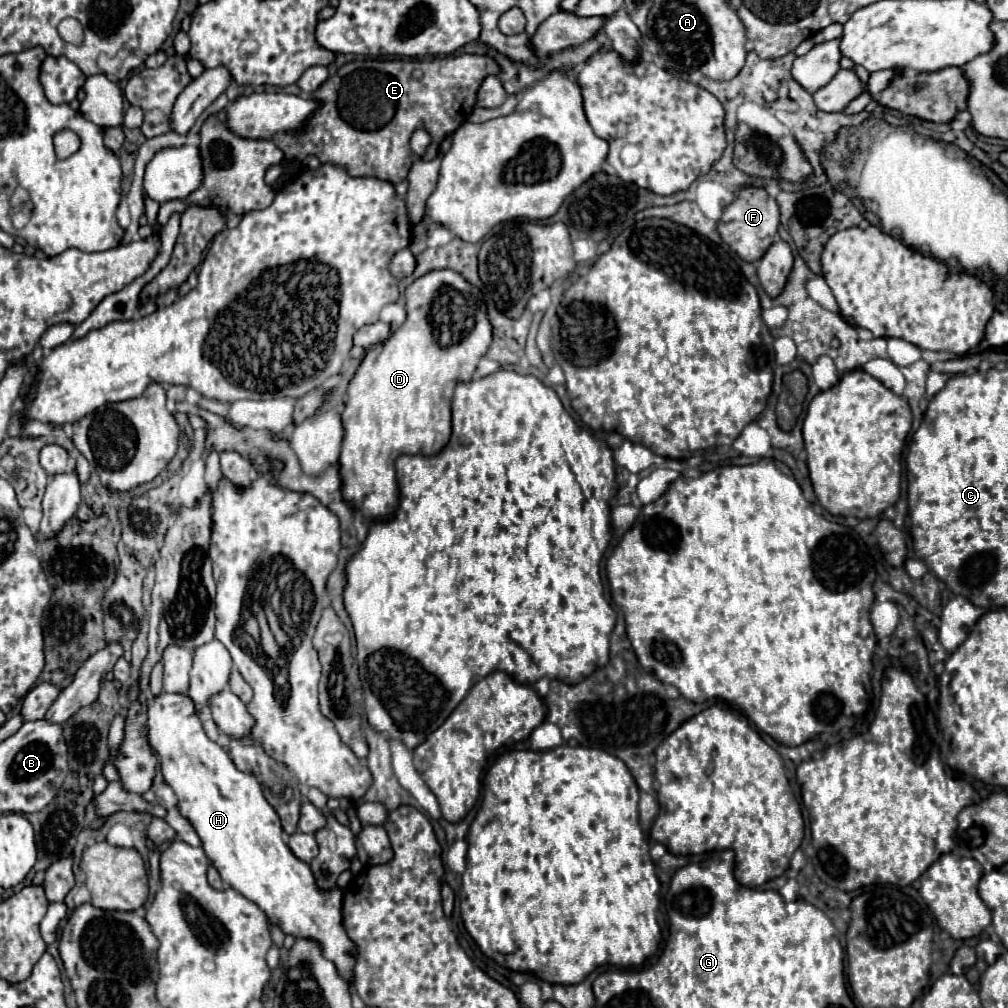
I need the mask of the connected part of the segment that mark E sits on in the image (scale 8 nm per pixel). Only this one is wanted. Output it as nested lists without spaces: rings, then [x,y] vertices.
[[[450,55],[442,59],[426,61],[352,61],[342,65],[336,75],[326,79],[322,87],[314,93],[314,99],[322,101],[306,129],[298,135],[278,133],[274,137],[276,145],[284,151],[286,159],[302,161],[306,155],[316,155],[320,163],[344,165],[354,177],[378,177],[390,183],[400,183],[406,179],[414,155],[410,149],[410,137],[416,129],[426,129],[432,137],[430,141],[430,161],[438,155],[438,145],[444,137],[452,135],[468,117],[476,103],[476,91],[484,77],[498,75],[500,67],[496,61],[484,55]]]

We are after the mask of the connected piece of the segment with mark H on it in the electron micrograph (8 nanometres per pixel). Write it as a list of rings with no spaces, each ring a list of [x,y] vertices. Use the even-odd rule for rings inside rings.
[[[162,693],[150,699],[148,705],[148,739],[152,749],[160,757],[160,767],[164,781],[174,789],[178,797],[180,813],[194,825],[198,837],[202,839],[202,849],[210,857],[212,865],[218,869],[224,883],[228,883],[234,891],[256,903],[270,923],[280,927],[284,935],[312,939],[320,945],[322,955],[332,961],[338,969],[338,975],[352,983],[354,981],[354,965],[356,965],[356,945],[348,937],[342,925],[342,889],[336,885],[332,891],[320,891],[316,887],[316,879],[310,871],[310,865],[300,861],[290,847],[284,843],[284,831],[280,825],[280,817],[266,801],[260,783],[254,775],[242,773],[232,763],[230,755],[210,741],[202,729],[200,717],[194,715],[194,703],[188,695],[178,693]]]

